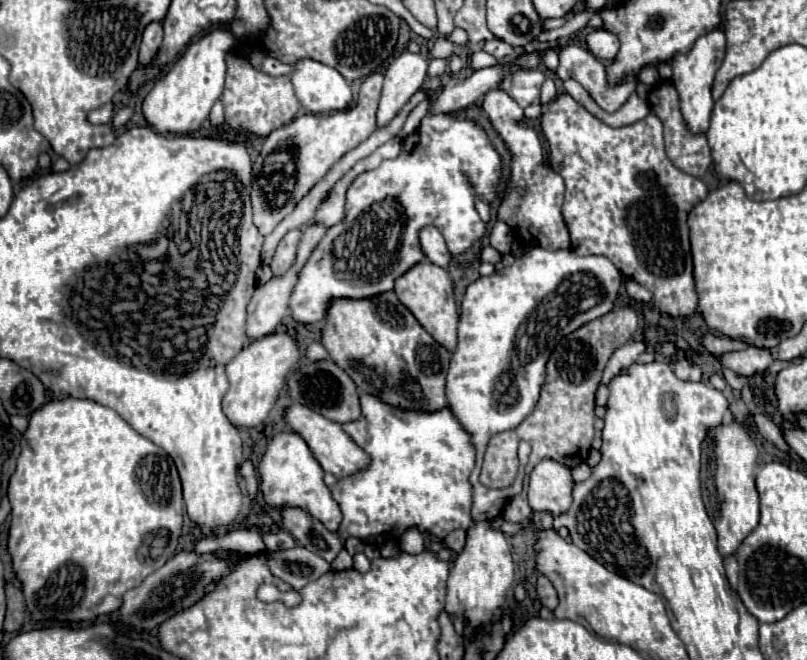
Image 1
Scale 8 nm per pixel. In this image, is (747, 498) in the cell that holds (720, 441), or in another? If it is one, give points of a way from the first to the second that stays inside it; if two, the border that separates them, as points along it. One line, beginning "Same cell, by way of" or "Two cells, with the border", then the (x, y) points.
Same cell, by way of (748, 488)

